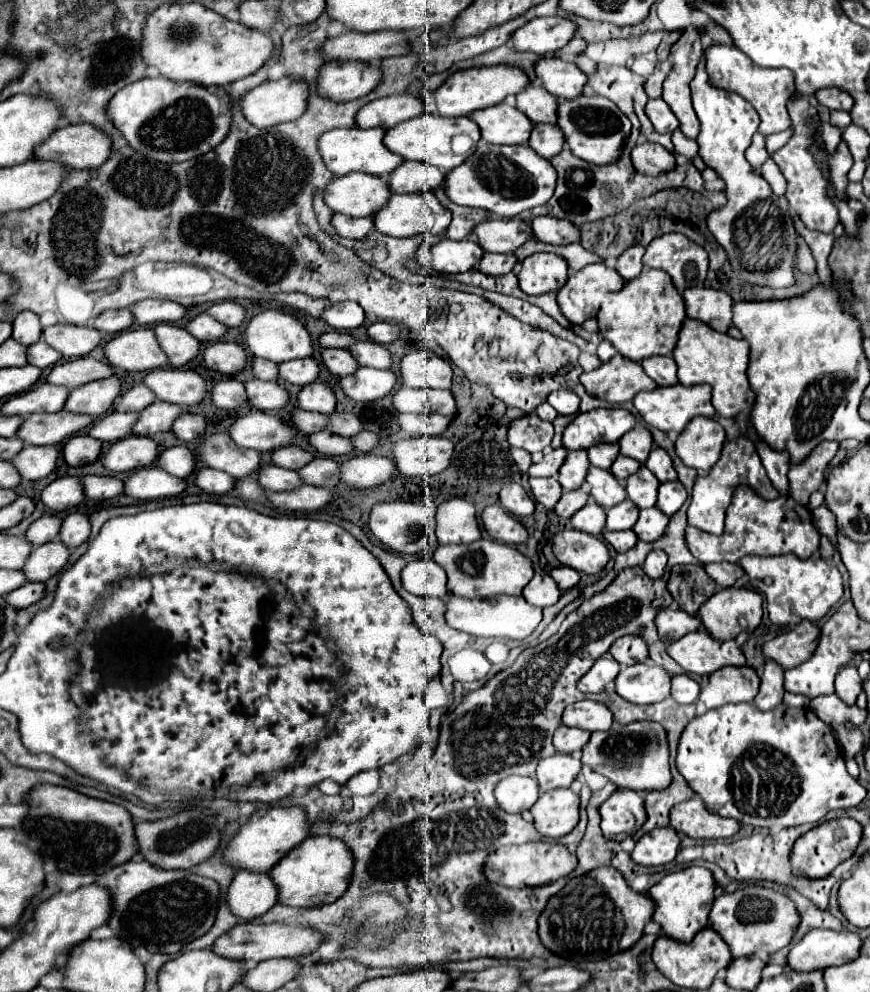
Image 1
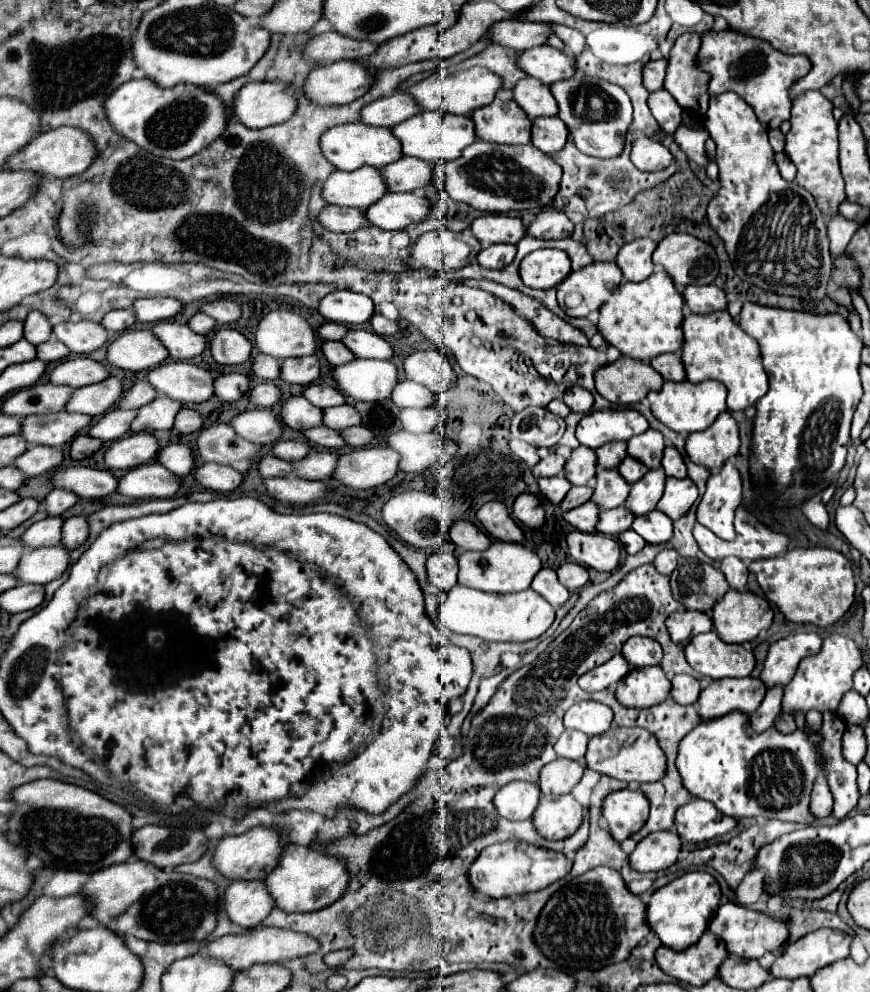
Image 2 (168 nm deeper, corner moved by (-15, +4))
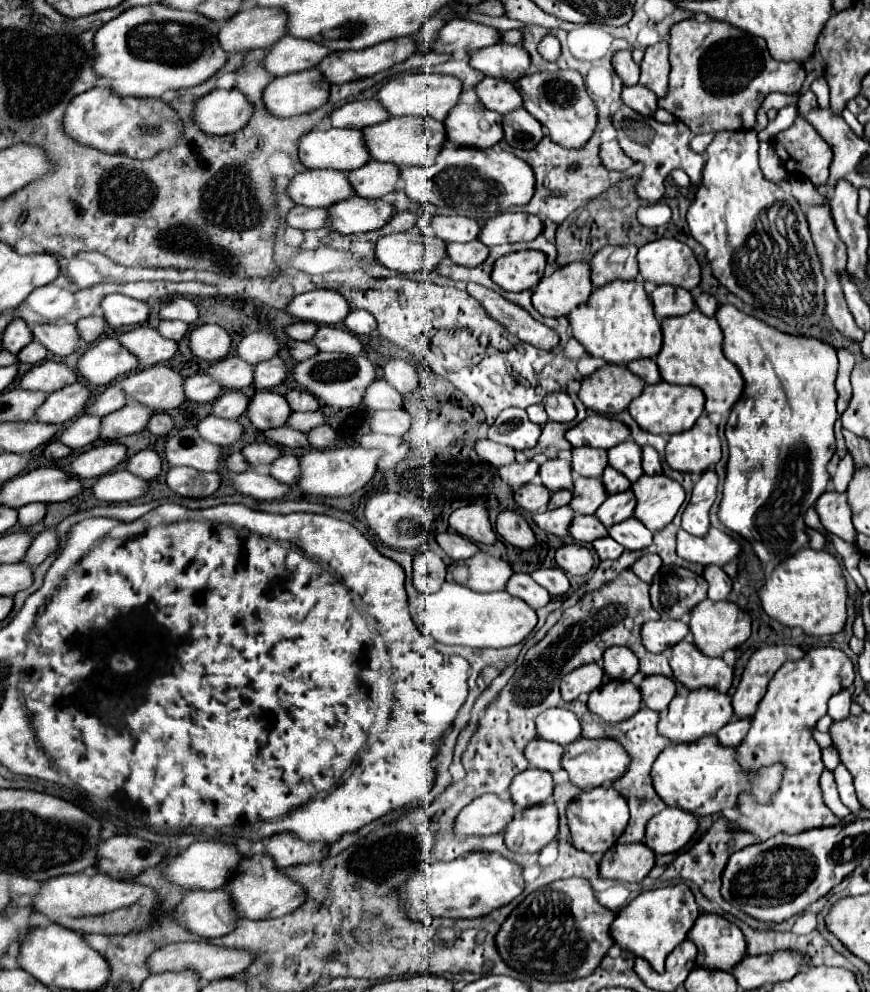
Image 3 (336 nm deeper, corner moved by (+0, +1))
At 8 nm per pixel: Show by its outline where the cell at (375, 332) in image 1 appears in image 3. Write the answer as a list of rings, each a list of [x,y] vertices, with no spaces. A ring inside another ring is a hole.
[[[352,310],[344,324],[354,334],[372,334],[376,330],[376,318],[366,310]]]

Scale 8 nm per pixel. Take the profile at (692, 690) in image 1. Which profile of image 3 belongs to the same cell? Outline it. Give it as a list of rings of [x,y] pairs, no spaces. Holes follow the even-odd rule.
[[[648,676],[640,684],[640,692],[642,692],[642,700],[646,702],[648,708],[664,712],[668,708],[668,704],[672,702],[672,698],[676,696],[676,684],[672,678]]]

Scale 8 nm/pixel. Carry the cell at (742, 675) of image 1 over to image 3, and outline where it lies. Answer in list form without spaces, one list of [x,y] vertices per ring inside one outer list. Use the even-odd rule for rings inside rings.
[[[700,688],[700,690],[690,690],[686,696],[676,696],[672,704],[668,706],[666,716],[662,714],[660,718],[660,734],[666,736],[672,742],[694,742],[702,736],[716,734],[728,720],[732,720],[734,708],[732,708],[732,698],[728,694],[716,692],[712,688]]]

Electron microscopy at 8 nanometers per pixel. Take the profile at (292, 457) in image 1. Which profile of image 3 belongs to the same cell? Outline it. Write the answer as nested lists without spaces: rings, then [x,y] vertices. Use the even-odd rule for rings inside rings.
[[[254,442],[254,444],[244,446],[242,454],[246,456],[246,460],[252,466],[258,466],[258,464],[272,464],[272,460],[276,460],[276,456],[282,456],[282,450],[268,442]]]

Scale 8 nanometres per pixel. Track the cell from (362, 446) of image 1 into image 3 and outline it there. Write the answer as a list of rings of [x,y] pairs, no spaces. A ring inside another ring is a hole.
[[[324,424],[320,428],[314,428],[312,432],[308,432],[308,440],[312,448],[318,450],[326,450],[326,448],[334,448],[336,446],[336,430],[330,424]]]

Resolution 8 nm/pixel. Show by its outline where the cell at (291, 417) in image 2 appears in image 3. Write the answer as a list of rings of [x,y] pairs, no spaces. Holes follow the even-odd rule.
[[[258,392],[258,394],[254,394],[254,398],[250,400],[250,406],[248,406],[250,422],[262,432],[286,426],[290,414],[292,414],[292,410],[288,408],[284,396],[280,396],[276,392]]]

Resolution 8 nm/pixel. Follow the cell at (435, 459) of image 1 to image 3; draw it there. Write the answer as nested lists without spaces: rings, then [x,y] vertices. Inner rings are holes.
[[[370,432],[366,436],[360,438],[360,446],[364,448],[378,448],[384,452],[384,456],[378,462],[380,470],[390,470],[394,468],[398,462],[402,462],[404,458],[408,458],[408,442],[404,438],[398,436],[386,436],[386,434],[376,434]]]

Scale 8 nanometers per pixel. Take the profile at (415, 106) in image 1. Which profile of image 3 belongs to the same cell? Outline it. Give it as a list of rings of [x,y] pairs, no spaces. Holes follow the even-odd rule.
[[[354,100],[348,102],[344,106],[340,106],[338,110],[332,112],[330,116],[330,124],[334,128],[358,128],[364,130],[366,126],[378,124],[382,120],[386,120],[390,114],[386,112],[386,108],[376,100]]]

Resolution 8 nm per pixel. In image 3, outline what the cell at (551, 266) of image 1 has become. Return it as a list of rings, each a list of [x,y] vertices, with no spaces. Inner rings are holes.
[[[520,250],[496,260],[492,280],[508,292],[534,290],[546,270],[546,254],[540,250]]]

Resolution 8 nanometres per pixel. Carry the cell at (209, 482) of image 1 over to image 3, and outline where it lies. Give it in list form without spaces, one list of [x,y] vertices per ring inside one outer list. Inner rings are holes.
[[[170,468],[166,474],[166,484],[188,498],[206,498],[212,496],[220,486],[220,474],[214,472],[196,472],[194,468]]]

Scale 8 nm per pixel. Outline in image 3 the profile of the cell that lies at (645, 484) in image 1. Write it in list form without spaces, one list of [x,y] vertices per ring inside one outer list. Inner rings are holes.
[[[632,490],[628,492],[618,492],[618,494],[610,494],[602,506],[596,510],[596,516],[602,520],[602,524],[606,528],[628,520],[634,514],[634,506],[636,506],[636,496]]]

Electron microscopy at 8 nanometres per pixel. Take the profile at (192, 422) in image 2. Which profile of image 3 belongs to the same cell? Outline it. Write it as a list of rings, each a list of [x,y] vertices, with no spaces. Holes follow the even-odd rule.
[[[156,412],[148,422],[148,430],[156,436],[166,436],[172,428],[174,428],[174,420],[166,412]]]

